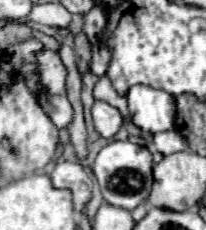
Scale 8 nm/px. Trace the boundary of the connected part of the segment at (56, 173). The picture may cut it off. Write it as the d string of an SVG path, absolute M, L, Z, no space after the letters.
M58 162L50 178L54 188L66 188L72 192L76 210L82 210L92 198L92 178L78 162Z

